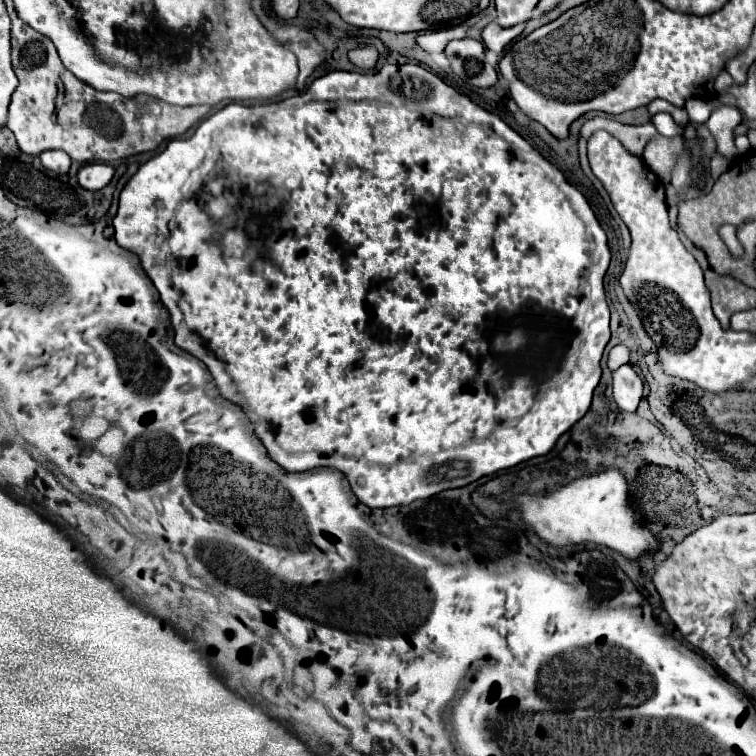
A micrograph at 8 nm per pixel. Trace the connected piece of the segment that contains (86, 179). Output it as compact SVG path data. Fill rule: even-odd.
M85 164L79 170L77 180L79 180L79 186L83 186L85 190L101 190L111 182L113 172L115 170L109 164Z

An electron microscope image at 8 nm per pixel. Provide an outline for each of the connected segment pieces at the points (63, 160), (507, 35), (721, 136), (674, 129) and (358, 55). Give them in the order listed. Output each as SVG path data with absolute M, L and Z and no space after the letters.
M47 150L39 154L39 160L43 166L47 166L47 170L57 172L57 174L65 174L71 166L71 158L63 150Z
M491 22L483 28L483 44L487 50L493 50L493 52L503 52L503 48L513 40L517 38L519 34L523 32L523 24L517 24L517 26L511 26L511 28L501 28L499 24Z
M717 106L709 120L705 123L707 128L711 130L711 134L715 136L717 140L717 152L727 156L727 158L733 158L737 156L737 149L734 144L733 128L737 124L741 124L743 116L739 110L731 108L731 106Z
M660 112L651 119L659 134L665 137L681 136L684 133L684 127L676 124L672 116L666 112Z
M367 46L367 48L357 48L357 50L351 50L349 52L349 60L357 66L357 68L363 68L363 70L371 70L377 62L377 50Z

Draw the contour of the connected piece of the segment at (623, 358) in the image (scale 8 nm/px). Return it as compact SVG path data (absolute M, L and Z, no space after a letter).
M613 346L613 348L609 350L607 366L609 366L609 370L611 370L611 372L613 372L613 370L617 370L619 366L627 364L627 362L629 362L629 350L627 350L625 346Z

